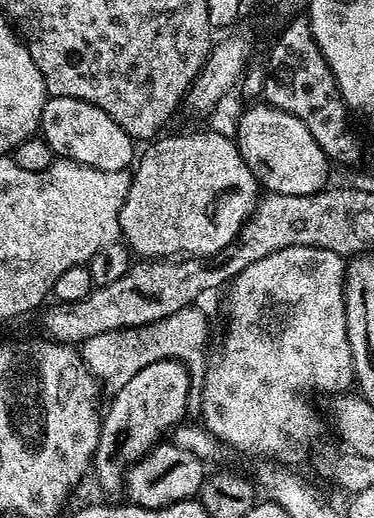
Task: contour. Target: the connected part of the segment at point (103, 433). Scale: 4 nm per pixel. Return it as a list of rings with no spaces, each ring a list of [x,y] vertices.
[[[175,359],[158,360],[141,369],[122,388],[115,390],[110,408],[102,415],[98,448],[94,450],[92,475],[106,491],[123,490],[126,472],[153,449],[162,435],[187,418],[190,375],[186,364]]]

